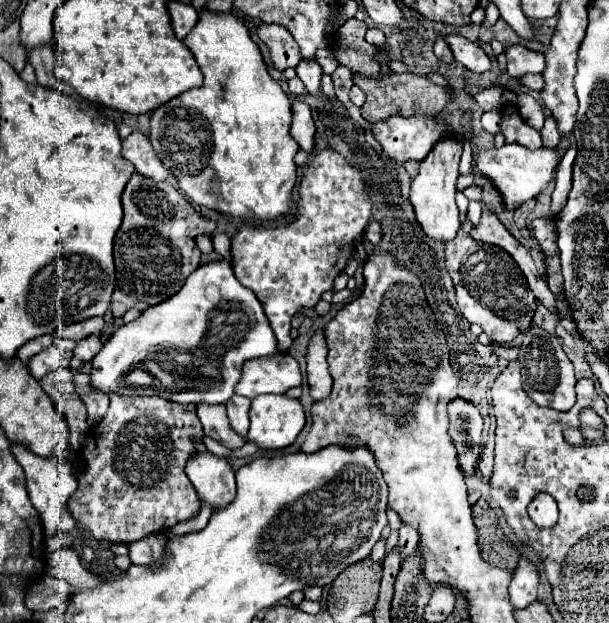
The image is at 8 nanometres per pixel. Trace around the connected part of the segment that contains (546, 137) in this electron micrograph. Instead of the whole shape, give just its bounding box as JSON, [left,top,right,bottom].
[540,116,560,148]

